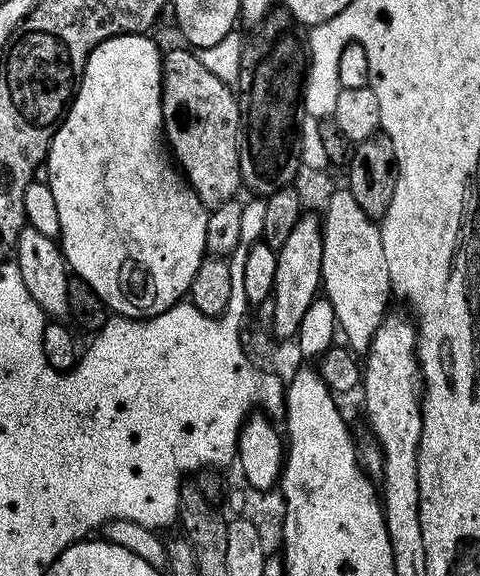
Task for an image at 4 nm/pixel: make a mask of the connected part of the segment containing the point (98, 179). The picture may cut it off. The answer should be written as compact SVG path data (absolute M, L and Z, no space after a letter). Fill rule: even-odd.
M126 33L120 37L105 39L105 43L101 43L91 52L83 68L83 75L78 78L73 100L53 135L45 162L45 173L47 169L45 180L47 186L53 191L53 200L57 203L57 219L61 219L58 240L61 242L63 258L67 261L68 270L74 276L85 279L85 283L89 283L89 287L93 287L93 291L102 299L104 306L112 314L132 317L135 320L155 317L157 314L166 313L174 305L180 304L188 296L193 283L193 275L197 275L197 267L203 262L207 253L205 227L207 226L208 210L199 202L199 196L181 176L180 170L173 164L172 158L165 148L163 58L161 49L158 49L149 38L150 36L141 33Z

